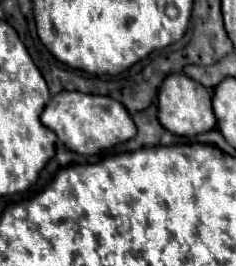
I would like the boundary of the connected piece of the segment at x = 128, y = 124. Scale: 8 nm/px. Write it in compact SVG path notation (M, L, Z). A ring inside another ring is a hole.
M60 93L42 111L40 121L52 129L58 139L80 155L94 155L102 149L110 149L136 135L136 125L122 103L112 97L88 95L88 93ZM64 95L70 95L64 99Z

